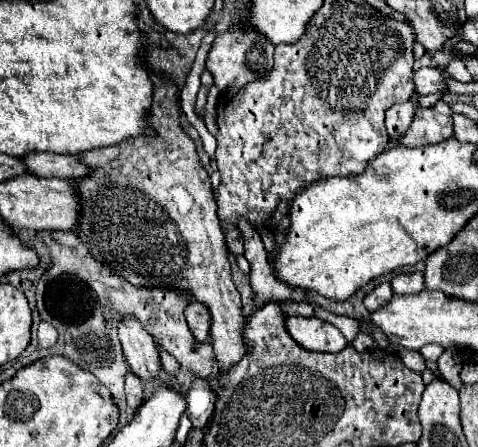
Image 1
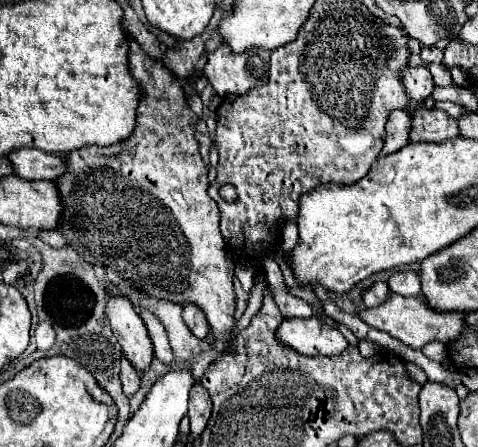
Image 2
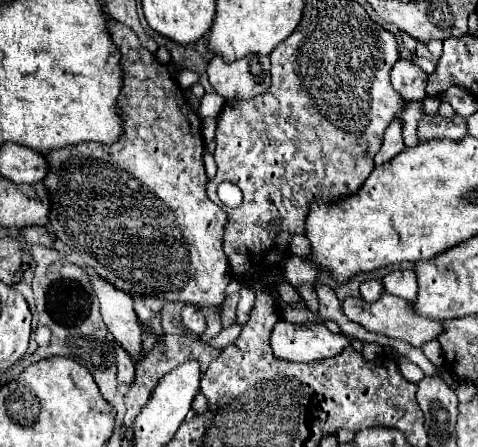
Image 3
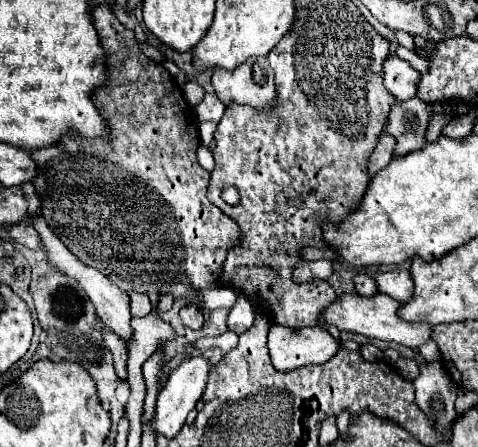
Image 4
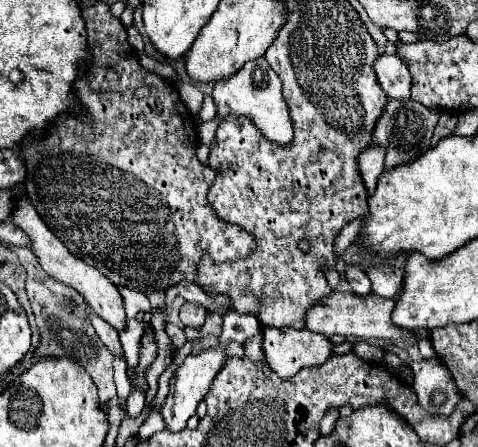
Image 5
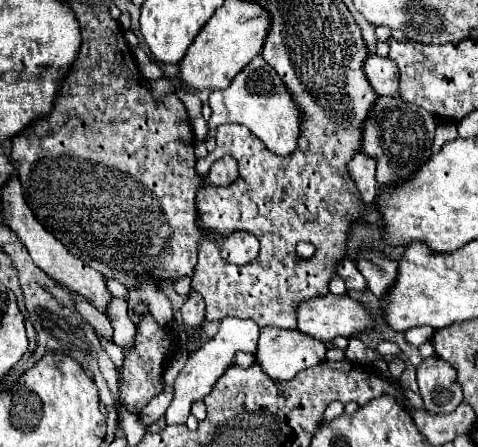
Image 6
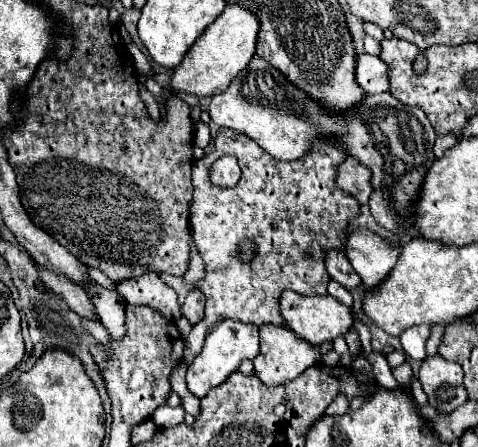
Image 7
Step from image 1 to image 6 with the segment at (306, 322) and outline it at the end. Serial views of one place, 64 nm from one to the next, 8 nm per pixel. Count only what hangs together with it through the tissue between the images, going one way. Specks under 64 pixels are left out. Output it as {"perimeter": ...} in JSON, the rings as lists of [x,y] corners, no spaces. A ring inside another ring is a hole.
{"perimeter":[[[272,326],[260,328],[258,350],[254,354],[262,372],[272,380],[292,380],[300,370],[306,370],[324,362],[324,356],[326,356],[326,346],[320,340],[312,340],[310,336],[304,336],[302,332],[296,332],[296,330],[272,328]]]}

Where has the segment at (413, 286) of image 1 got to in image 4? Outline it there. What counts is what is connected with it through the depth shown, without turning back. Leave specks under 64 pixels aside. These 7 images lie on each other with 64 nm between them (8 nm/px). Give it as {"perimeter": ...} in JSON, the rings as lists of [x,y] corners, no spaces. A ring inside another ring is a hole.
{"perimeter":[[[390,270],[390,272],[378,272],[374,276],[378,292],[388,294],[390,298],[404,302],[408,296],[412,296],[412,280],[408,270]]]}

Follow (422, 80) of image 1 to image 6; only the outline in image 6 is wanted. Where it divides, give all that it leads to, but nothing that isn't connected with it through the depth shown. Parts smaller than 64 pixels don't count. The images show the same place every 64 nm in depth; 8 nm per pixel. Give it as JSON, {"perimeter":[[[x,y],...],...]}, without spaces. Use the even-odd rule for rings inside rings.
{"perimeter":[[[370,54],[364,60],[364,74],[372,90],[380,96],[398,96],[398,68],[388,58]]]}

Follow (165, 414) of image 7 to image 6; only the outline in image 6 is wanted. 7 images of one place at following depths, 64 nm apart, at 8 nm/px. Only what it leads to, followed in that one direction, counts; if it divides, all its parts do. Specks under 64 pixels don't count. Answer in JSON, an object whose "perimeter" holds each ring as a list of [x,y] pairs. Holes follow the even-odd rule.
{"perimeter":[[[224,318],[216,336],[212,340],[204,342],[202,348],[188,358],[184,370],[176,378],[174,400],[166,410],[166,424],[184,424],[186,418],[190,416],[192,402],[204,400],[204,396],[208,396],[208,392],[214,388],[216,380],[220,380],[220,376],[234,364],[234,358],[236,358],[238,352],[254,354],[256,352],[256,342],[258,342],[258,326],[252,324],[252,320]]]}

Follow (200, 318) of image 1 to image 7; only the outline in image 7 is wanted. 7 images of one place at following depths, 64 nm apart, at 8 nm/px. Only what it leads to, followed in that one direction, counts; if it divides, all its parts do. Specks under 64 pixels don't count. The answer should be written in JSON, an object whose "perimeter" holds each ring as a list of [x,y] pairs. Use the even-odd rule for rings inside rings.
{"perimeter":[[[198,288],[188,292],[188,296],[182,304],[182,314],[190,320],[190,324],[196,324],[204,318],[204,294]]]}

